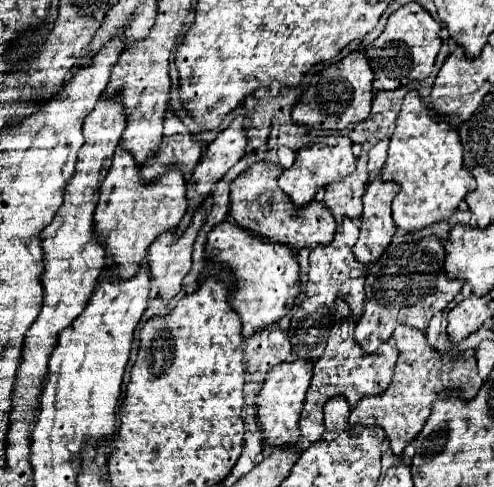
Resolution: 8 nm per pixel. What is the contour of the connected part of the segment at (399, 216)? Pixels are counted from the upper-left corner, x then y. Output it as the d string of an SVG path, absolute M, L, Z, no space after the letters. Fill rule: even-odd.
M416 90L408 92L404 98L380 178L384 182L400 184L400 192L392 202L392 216L396 228L402 232L418 232L450 218L464 196L476 188L474 176L466 172L462 162L458 132L452 130L450 124L430 114Z

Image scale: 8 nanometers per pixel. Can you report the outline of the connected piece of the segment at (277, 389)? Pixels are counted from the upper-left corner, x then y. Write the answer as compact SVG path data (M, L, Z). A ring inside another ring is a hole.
M296 360L296 362L284 362L274 366L268 372L268 378L256 396L256 422L262 426L262 436L268 446L280 448L280 446L294 446L300 440L300 412L304 406L306 390L312 380L312 362L308 360Z

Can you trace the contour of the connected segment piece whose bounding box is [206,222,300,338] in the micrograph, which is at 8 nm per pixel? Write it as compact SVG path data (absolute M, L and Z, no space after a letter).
M224 222L210 230L206 242L206 258L226 264L234 274L236 288L230 296L230 304L242 318L244 338L278 324L290 312L294 298L300 294L298 262L292 250L284 244L270 244L264 238L254 238L248 230L242 230L236 224Z

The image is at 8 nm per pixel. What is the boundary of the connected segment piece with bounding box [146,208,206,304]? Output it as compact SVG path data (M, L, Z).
M198 208L192 224L180 238L174 238L174 232L166 232L148 248L146 264L150 278L156 284L154 296L162 298L164 304L168 304L182 288L182 278L192 266L192 244L204 224L204 218L204 210Z

